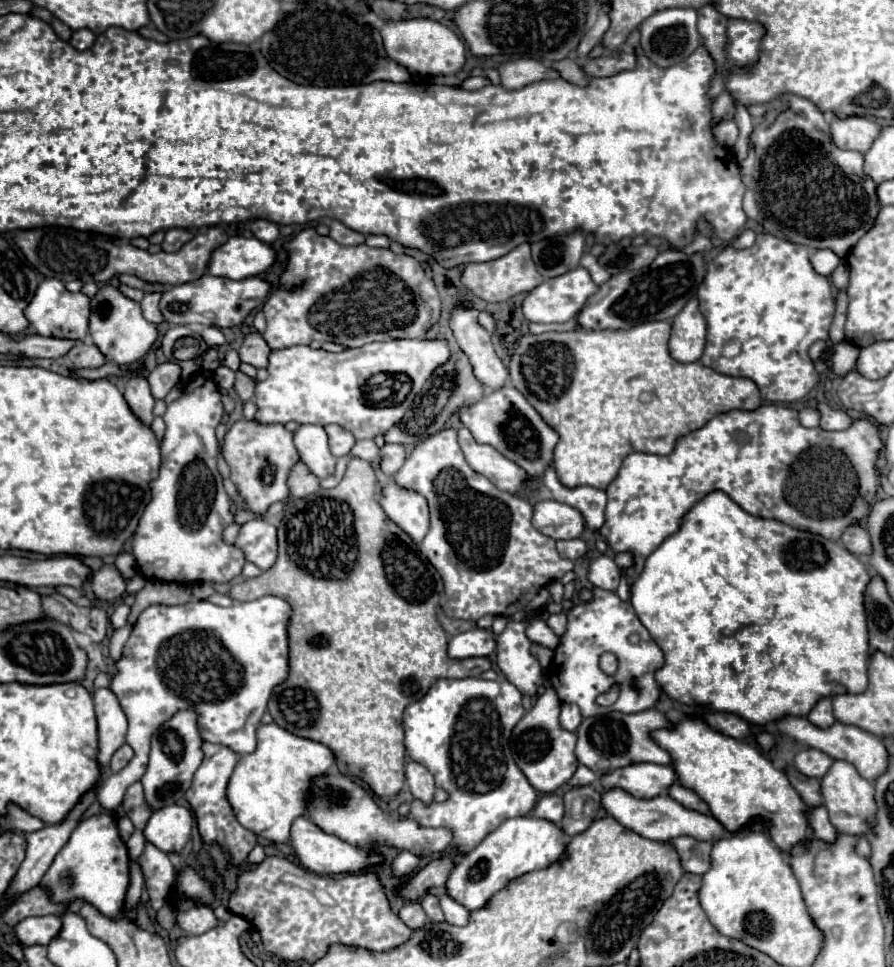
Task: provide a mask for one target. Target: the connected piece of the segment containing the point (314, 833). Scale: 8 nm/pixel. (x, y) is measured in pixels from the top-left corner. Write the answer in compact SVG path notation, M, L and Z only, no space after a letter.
M300 815L298 819L294 819L292 829L290 829L290 839L288 845L292 847L292 853L296 855L296 859L300 861L300 865L316 875L338 875L338 873L356 873L360 869L366 869L368 865L380 865L384 859L382 855L368 855L366 851L352 847L350 843L344 843L342 839L324 833L320 827L316 827L314 823L310 823L308 817Z

